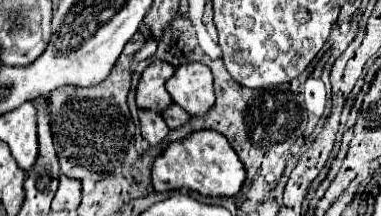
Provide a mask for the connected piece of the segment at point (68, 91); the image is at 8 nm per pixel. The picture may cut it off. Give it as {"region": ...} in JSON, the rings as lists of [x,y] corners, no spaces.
{"region":[[[136,33],[122,55],[118,57],[114,71],[96,87],[58,87],[50,93],[52,131],[56,151],[60,157],[60,169],[74,179],[98,179],[104,173],[114,173],[126,159],[128,145],[134,137],[134,123],[128,111],[126,95],[130,91],[132,55],[146,43],[144,35]]]}

